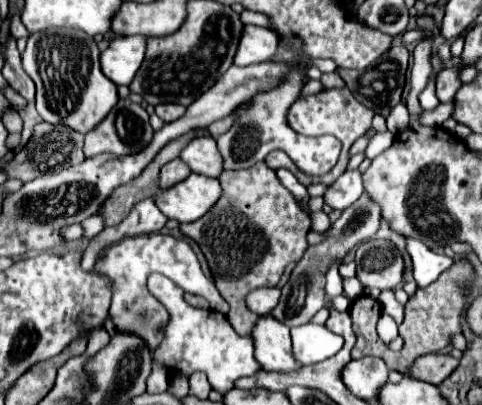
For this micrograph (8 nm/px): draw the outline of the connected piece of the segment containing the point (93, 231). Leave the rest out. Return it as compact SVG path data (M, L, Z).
M94 215L92 219L84 221L82 227L84 227L84 237L92 239L92 237L96 237L96 235L106 227L106 225L104 225L104 217L102 217L102 215Z

